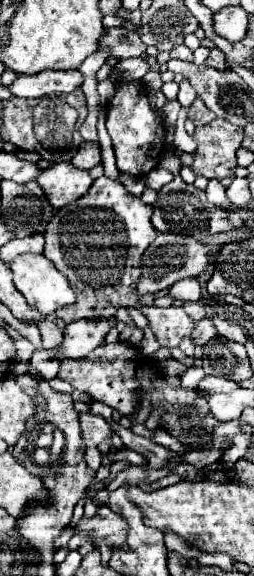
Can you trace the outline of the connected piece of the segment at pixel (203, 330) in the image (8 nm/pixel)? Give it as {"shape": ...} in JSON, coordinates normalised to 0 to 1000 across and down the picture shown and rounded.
{"shape":[[[827,554],[780,557],[780,561],[772,561],[772,571],[764,571],[764,595],[772,595],[772,599],[811,599],[835,585],[850,585],[843,561],[827,561]]]}

